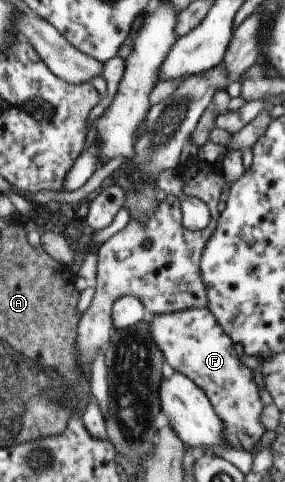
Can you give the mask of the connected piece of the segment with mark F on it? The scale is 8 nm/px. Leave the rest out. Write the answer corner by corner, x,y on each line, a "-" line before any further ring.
205,306
152,315
148,327
167,364
204,390
225,426
224,446
256,454
257,442
266,431
260,421
264,406
257,395
252,370
235,353
231,339
222,332
209,309

